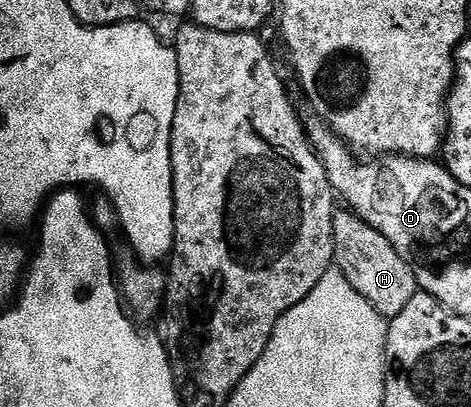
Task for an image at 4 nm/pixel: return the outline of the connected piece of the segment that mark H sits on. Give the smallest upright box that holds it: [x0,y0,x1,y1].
[333,209,419,318]

